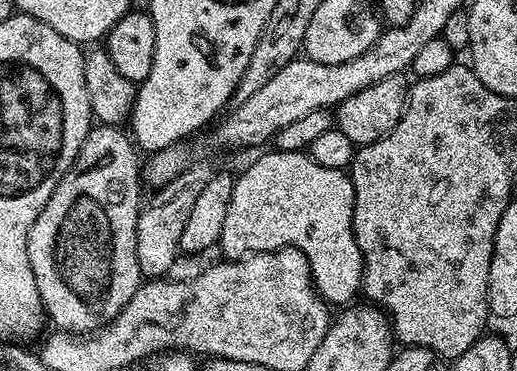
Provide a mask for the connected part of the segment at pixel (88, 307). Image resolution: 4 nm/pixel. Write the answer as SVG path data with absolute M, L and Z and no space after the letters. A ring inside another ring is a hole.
M99 124L91 128L89 135L84 139L84 147L76 155L72 163L70 172L66 173L60 179L56 191L44 203L40 215L36 215L36 223L32 223L30 234L28 235L28 263L32 263L32 275L36 275L36 287L42 300L42 308L45 316L48 318L55 330L63 333L77 333L79 335L89 335L94 330L102 327L104 322L112 320L121 309L126 306L128 299L136 295L136 291L143 283L143 275L140 271L138 262L138 215L140 204L138 205L138 185L140 186L140 156L135 142L128 136L125 128L117 125Z

